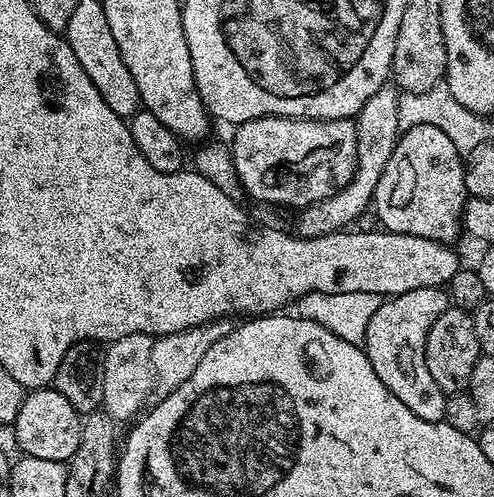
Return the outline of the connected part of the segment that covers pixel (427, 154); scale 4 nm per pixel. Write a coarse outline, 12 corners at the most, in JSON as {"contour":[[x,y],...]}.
{"contour":[[440,127],[399,136],[374,188],[387,233],[450,245],[466,165]]}

